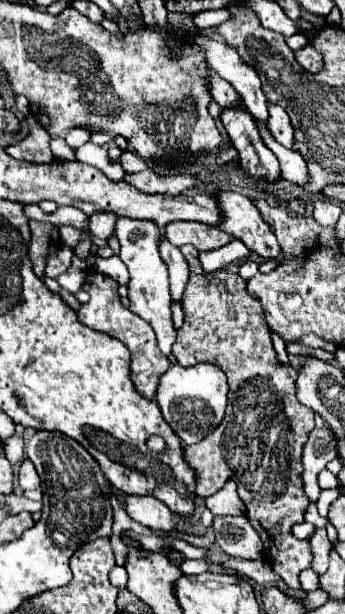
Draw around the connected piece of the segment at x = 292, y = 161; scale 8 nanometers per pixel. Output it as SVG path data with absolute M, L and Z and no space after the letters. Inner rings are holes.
M257 125L263 143L279 157L279 165L281 165L281 177L295 183L295 185L303 185L307 181L307 163L305 159L293 151L293 149L285 149L281 143L277 143L271 133L265 129L265 125Z

